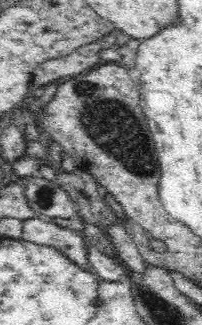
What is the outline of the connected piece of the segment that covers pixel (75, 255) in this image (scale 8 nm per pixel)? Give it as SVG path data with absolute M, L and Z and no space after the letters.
M42 217L22 220L22 239L39 245L58 249L79 268L92 270L88 259L88 248L80 232L64 228Z

